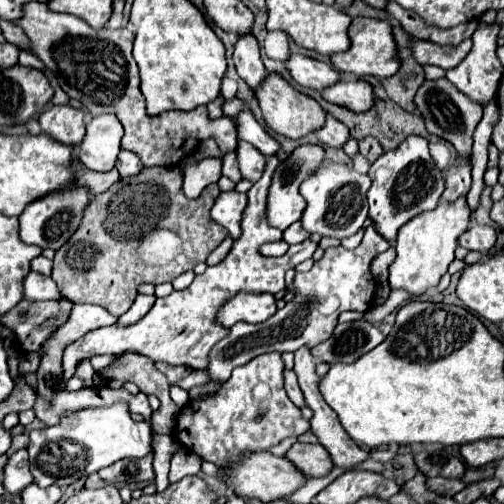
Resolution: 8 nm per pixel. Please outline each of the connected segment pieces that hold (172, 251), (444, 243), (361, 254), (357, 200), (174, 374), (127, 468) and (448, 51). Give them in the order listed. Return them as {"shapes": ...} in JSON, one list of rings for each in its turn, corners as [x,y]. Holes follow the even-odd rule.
{"shapes":[[[[148,167],[136,177],[120,179],[90,201],[74,237],[56,251],[52,279],[62,297],[72,303],[106,307],[114,317],[120,317],[134,303],[138,285],[174,281],[178,275],[192,271],[228,235],[210,217],[218,193],[218,185],[212,183],[198,199],[186,199],[178,167]],[[150,189],[166,189],[166,193],[164,197],[156,197],[158,201],[154,203]],[[112,211],[118,211],[118,235],[112,235],[106,225]]],[[[458,199],[454,203],[438,203],[434,211],[420,213],[412,221],[408,221],[396,239],[396,259],[390,265],[390,289],[404,289],[410,295],[422,295],[430,287],[438,287],[440,277],[448,271],[448,265],[454,261],[454,251],[458,247],[458,237],[468,229],[470,209],[466,199]]],[[[376,225],[366,227],[362,243],[352,251],[344,249],[342,245],[328,247],[322,259],[316,261],[310,271],[296,273],[294,277],[296,291],[292,301],[286,303],[284,309],[276,311],[268,321],[258,325],[246,321],[236,323],[230,329],[230,335],[222,339],[218,345],[214,345],[214,349],[210,351],[210,367],[208,367],[212,381],[226,381],[234,367],[244,365],[262,353],[296,351],[302,345],[314,347],[332,337],[334,327],[338,323],[338,315],[342,311],[364,313],[366,309],[370,309],[376,287],[376,281],[370,273],[370,261],[390,247],[392,243],[376,231]]],[[[324,165],[314,173],[314,177],[308,177],[300,185],[300,193],[306,199],[306,209],[302,213],[302,227],[308,233],[318,233],[322,237],[336,237],[344,239],[354,235],[358,229],[362,229],[366,217],[368,217],[368,205],[366,205],[366,193],[370,189],[372,181],[368,175],[356,173],[348,165]]],[[[156,363],[156,369],[162,371],[168,377],[170,383],[176,383],[176,381],[188,377],[190,371],[192,371],[192,369],[186,369],[186,367],[172,367],[172,365],[166,365],[166,363]]],[[[152,455],[142,459],[122,459],[114,465],[100,469],[98,475],[106,483],[140,483],[140,481],[152,481],[154,469],[152,469]]],[[[410,39],[410,49],[420,65],[438,65],[442,69],[452,69],[470,53],[472,39],[462,41],[458,47],[438,45],[424,39]]]]}

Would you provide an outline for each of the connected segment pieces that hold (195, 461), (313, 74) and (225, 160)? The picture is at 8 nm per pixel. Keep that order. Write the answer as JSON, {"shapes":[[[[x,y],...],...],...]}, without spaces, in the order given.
{"shapes":[[[[182,447],[174,457],[170,465],[170,483],[176,483],[184,479],[186,475],[198,475],[202,469],[202,459],[193,451]]],[[[292,55],[286,61],[286,67],[290,69],[292,79],[298,85],[310,87],[310,89],[316,89],[316,91],[322,91],[322,89],[340,81],[340,73],[332,65],[318,61],[318,59],[312,59],[312,57]]],[[[228,153],[228,155],[222,157],[222,175],[230,177],[234,183],[238,183],[242,179],[242,175],[238,171],[238,161],[236,161],[234,153]]]]}

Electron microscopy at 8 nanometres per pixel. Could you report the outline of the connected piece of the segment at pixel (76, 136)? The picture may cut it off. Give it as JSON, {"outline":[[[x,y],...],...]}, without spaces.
{"outline":[[[50,105],[44,113],[40,113],[38,121],[42,133],[50,135],[54,141],[62,145],[78,145],[86,135],[82,117],[82,109],[70,105]]]}

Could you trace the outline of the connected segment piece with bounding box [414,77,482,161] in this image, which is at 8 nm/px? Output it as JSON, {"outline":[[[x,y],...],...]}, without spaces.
{"outline":[[[446,77],[444,79],[436,79],[436,81],[424,81],[418,91],[416,91],[416,107],[418,111],[422,113],[424,117],[424,123],[426,123],[426,129],[434,135],[440,135],[444,137],[446,141],[450,141],[458,155],[464,159],[464,161],[470,161],[472,157],[472,135],[474,135],[474,129],[476,125],[480,123],[482,119],[482,105],[478,105],[476,101],[472,101],[470,97],[466,97],[462,91],[458,91],[456,85],[452,85]]]}

